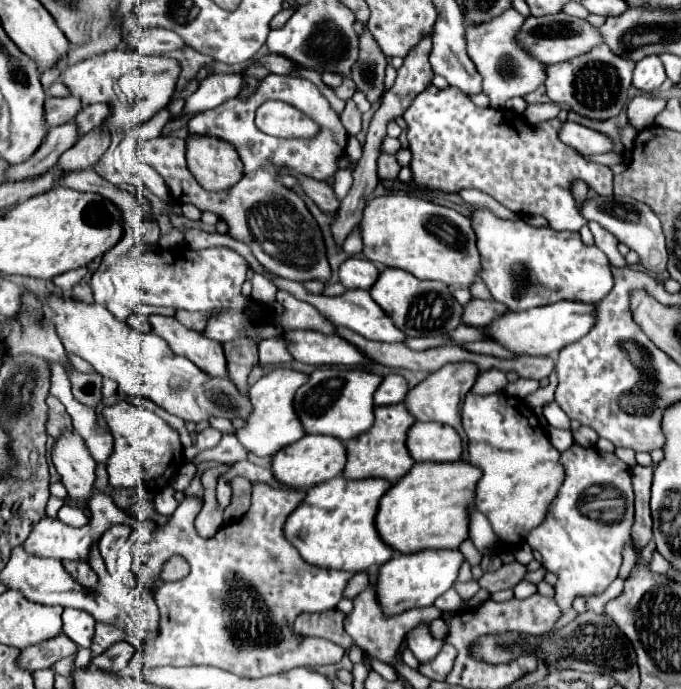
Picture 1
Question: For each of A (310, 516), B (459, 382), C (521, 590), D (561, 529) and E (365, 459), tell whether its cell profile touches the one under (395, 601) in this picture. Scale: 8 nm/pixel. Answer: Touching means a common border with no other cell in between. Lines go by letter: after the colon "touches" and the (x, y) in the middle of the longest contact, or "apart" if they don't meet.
A: touches (387, 561)
B: apart
C: apart
D: apart
E: apart

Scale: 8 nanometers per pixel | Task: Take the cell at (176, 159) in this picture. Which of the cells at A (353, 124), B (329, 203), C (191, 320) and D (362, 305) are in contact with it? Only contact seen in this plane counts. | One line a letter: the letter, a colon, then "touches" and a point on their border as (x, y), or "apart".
A: touches (343, 125)
B: touches (310, 177)
C: apart
D: touches (289, 279)

